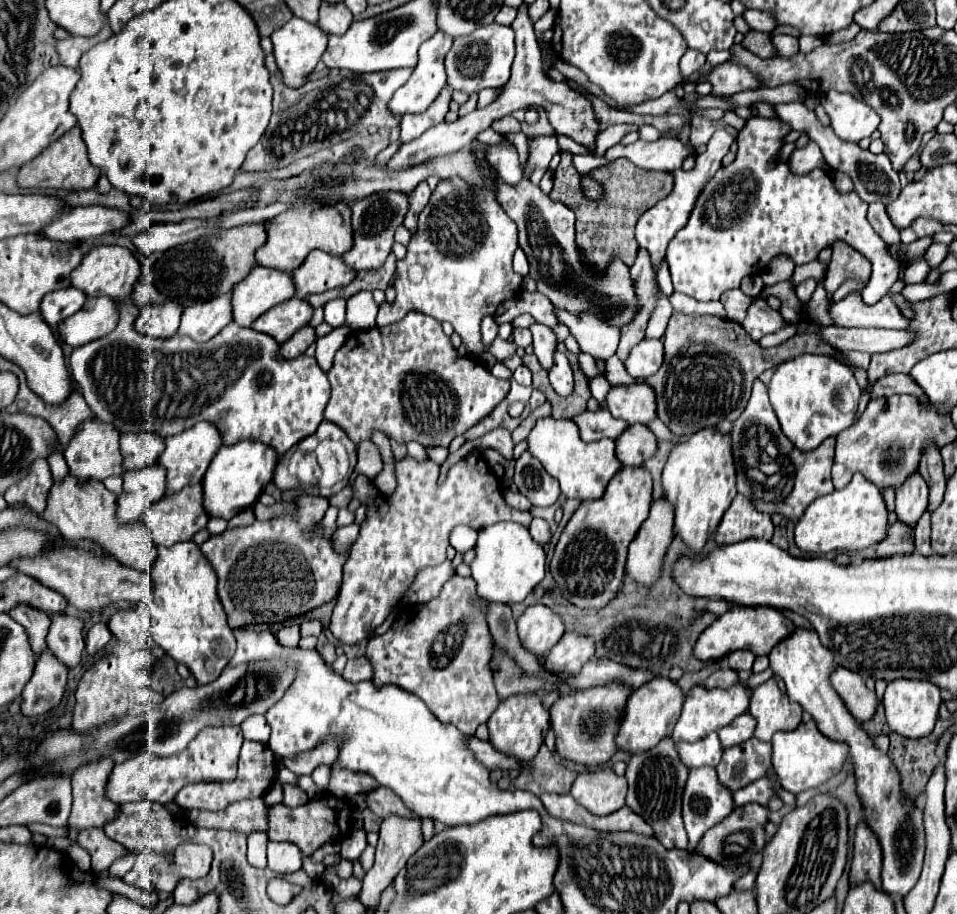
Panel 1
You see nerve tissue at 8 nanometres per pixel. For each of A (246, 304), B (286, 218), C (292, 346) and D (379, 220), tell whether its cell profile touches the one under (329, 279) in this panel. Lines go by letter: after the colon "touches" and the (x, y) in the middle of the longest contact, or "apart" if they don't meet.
A: touches (293, 283)
B: touches (313, 250)
C: apart
D: touches (349, 265)

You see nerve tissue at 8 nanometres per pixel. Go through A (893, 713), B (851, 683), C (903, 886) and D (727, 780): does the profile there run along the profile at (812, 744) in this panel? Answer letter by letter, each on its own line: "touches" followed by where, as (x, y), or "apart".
A: apart
B: apart
C: touches (832, 739)
D: touches (770, 754)

